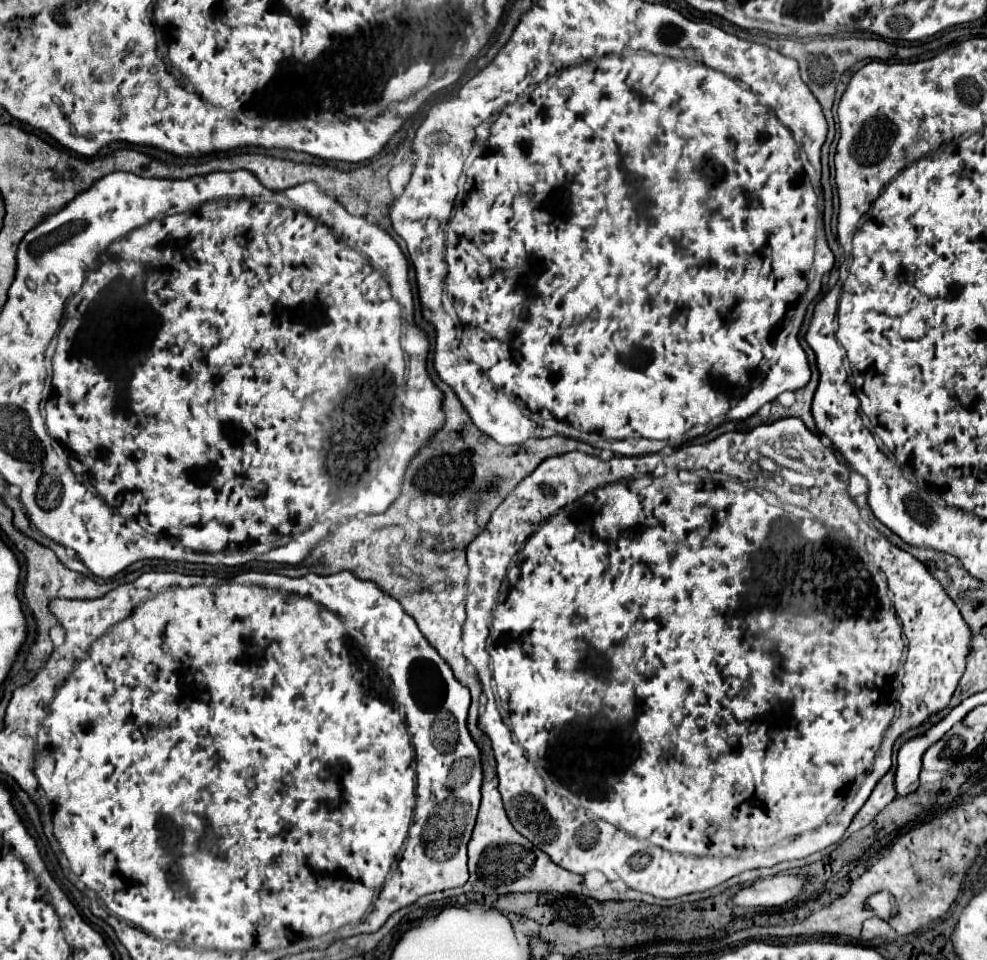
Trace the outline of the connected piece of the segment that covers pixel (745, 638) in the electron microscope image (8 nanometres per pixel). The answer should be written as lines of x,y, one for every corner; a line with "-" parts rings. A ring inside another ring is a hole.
787,417
787,419
779,419
779,421
775,421
775,423
771,423
771,425
759,425
759,427
755,427
755,429
751,429
751,431
733,431
733,433
723,433
723,435
719,435
719,437
717,437
717,439
713,439
713,441
709,441
709,443
703,443
703,445
683,445
683,447
679,447
679,449
677,449
677,451
675,451
675,453
673,453
673,455
671,455
671,457
663,457
663,455
657,455
657,453
655,453
655,455
643,455
643,457
613,457
613,459
611,459
611,461
601,461
601,459
599,459
599,457
591,457
591,455
585,455
585,453
579,453
579,451
575,451
575,453
569,453
569,455
567,455
567,453
565,453
565,455
557,455
557,457
549,457
549,459
545,459
545,461
543,461
543,463
541,463
541,465
539,465
539,467
537,467
537,469
535,469
535,471
533,471
533,473
531,473
531,475
529,475
529,477
525,477
525,479
523,479
523,481
521,481
521,483
519,483
519,485
517,485
517,487
515,487
515,489
513,489
513,491
511,491
511,493
509,493
509,495
507,495
507,497
505,497
505,499
503,499
503,503
501,503
501,505
499,505
499,507
497,507
497,509
495,509
495,513
493,513
493,515
491,515
491,519
489,519
489,523
487,523
487,527
485,527
485,529
483,529
483,531
481,531
481,533
479,533
479,535
477,535
477,537
475,537
475,539
473,539
473,541
471,541
471,543
469,543
469,545
467,545
467,565
469,565
469,575
467,575
467,595
465,595
465,599
467,599
467,605
465,605
465,609
467,609
467,621
465,621
465,627
463,627
463,655
465,655
465,657
467,657
467,661
469,661
469,663
471,663
471,665
473,665
473,667
475,667
475,669
477,669
477,675
479,675
479,681
481,681
481,685
483,685
483,693
485,693
485,697
487,697
487,705
485,705
485,711
483,711
483,713
481,713
481,717
479,717
479,729
481,729
481,731
483,731
483,733
485,733
485,735
489,735
489,739
491,739
491,743
493,743
493,751
495,751
495,759
497,759
497,775
499,775
499,791
501,791
501,797
503,797
503,805
505,805
505,811
507,811
507,817
509,817
509,821
511,821
511,825
513,825
513,827
515,827
515,829
517,829
517,831
519,831
519,833
521,833
521,835
523,835
523,837
527,837
527,839
529,839
529,841
531,841
531,843
533,843
533,845
535,845
535,847
539,847
539,849
541,849
541,851
545,851
545,853
547,853
547,855
549,855
549,857
551,857
551,859
553,859
553,861
555,861
555,863
557,863
557,865
559,865
559,867
563,867
563,869
567,869
567,871
571,871
571,873
577,873
577,875
585,875
585,873
589,873
589,871
601,871
601,873
603,873
603,875
605,875
605,877
607,877
607,879
609,879
609,881
623,881
623,883
625,883
625,885
627,885
627,887
631,887
631,889
635,889
635,891
641,891
641,893
649,893
649,895
653,895
653,897
661,897
661,899
675,899
675,897
679,897
679,895
687,895
687,893
695,893
695,891
705,891
705,889
711,889
711,887
715,887
715,885
719,885
719,883
723,883
723,881
727,881
727,879
729,879
729,877
733,877
733,875
737,875
737,873
743,873
743,871
747,871
747,869
759,869
759,867
773,867
773,865
777,865
777,863
783,863
783,861
793,861
793,859
803,859
803,857
807,857
807,855
811,855
811,853
817,853
817,851
821,851
821,849
825,849
825,847
829,847
829,845
833,845
833,843
837,843
837,841
839,841
839,839
841,839
841,837
843,837
843,833
845,833
845,829
847,829
847,827
849,827
849,823
851,823
851,819
853,819
853,815
855,815
855,813
857,813
857,811
859,811
859,809
861,809
861,805
863,805
863,803
865,803
865,801
867,801
867,799
869,799
869,795
871,795
871,791
873,791
873,787
875,787
875,785
877,785
877,781
879,781
879,779
881,779
881,777
883,777
883,775
885,775
885,773
887,773
887,771
889,771
889,769
891,769
891,753
889,753
889,751
891,751
891,749
893,749
893,743
895,743
895,739
897,739
897,737
899,737
899,735
901,735
901,733
903,733
903,731
907,731
907,729
909,729
909,727
917,727
917,725
921,725
921,723
923,723
923,721
925,721
925,719
927,719
927,717
929,717
929,715
933,715
933,713
937,713
937,711
941,711
941,709
943,709
943,707
945,707
945,705
947,705
947,703
949,703
949,699
951,699
951,695
953,695
953,691
955,691
955,687
957,687
957,683
959,683
959,679
961,679
961,675
963,675
963,671
965,671
965,657
967,657
967,653
969,653
969,641
971,641
971,631
969,631
969,627
967,627
967,623
965,623
965,621
963,621
963,617
961,617
961,613
959,613
959,609
957,609
957,605
955,605
955,603
953,603
953,601
951,601
951,599
949,599
949,595
947,595
947,593
945,593
945,589
943,589
943,587
941,587
941,585
939,585
939,581
937,581
937,579
935,579
935,577
933,577
933,575
931,575
931,573
929,573
929,571
927,571
927,567
925,567
925,565
923,565
923,563
919,563
919,561
917,561
917,559
915,559
915,557
911,557
911,555
909,555
909,553
907,553
907,551
901,551
901,549
897,549
897,547
895,547
895,545
893,545
893,543
892,543
892,542
891,542
891,541
890,541
890,539
889,539
889,537
888,537
888,536
887,536
887,535
888,535
888,534
894,534
894,533
892,533
892,532
891,532
891,531
890,531
890,530
889,530
889,529
886,529
886,530
885,530
885,526
884,526
884,528
882,528
882,525
881,525
881,528
880,528
880,526
879,526
879,527
878,527
878,525
879,525
879,524
882,524
882,523
881,523
881,522
880,522
880,521
879,521
879,520
878,520
878,519
877,519
877,518
876,518
876,517
875,517
875,516
874,516
874,515
873,515
873,513
872,513
872,511
871,511
871,509
870,509
870,507
869,507
869,506
868,506
868,504
867,504
867,491
868,491
868,483
867,483
867,480
866,480
866,479
865,479
865,478
864,478
864,477
863,477
863,481
852,481
852,479
850,479
850,477
849,477
849,469
847,469
847,465
843,465
843,463
839,463
839,461
837,461
837,459
835,459
835,451
833,451
833,449
827,449
827,447
825,447
825,445
823,445
823,443
821,443
821,439
819,439
819,435
815,435
815,433
811,433
811,431
809,431
809,429
807,429
807,427
805,427
805,423
803,423
803,421
801,421
801,419
795,419
795,417
-
783,455
787,455
787,457
789,457
789,459
791,459
791,469
785,469
785,467
787,467
787,459
783,459
-
659,461
663,461
663,463
665,463
665,465
669,465
669,463
671,463
671,467
679,467
679,469
687,469
687,471
679,471
679,469
671,469
671,471
667,471
667,473
665,473
665,475
661,475
661,477
655,477
655,475
647,475
647,473
651,473
651,471
653,471
653,469
655,469
655,467
657,467
657,463
659,463
-
691,469
707,469
707,471
721,471
721,473
727,473
727,475
731,475
731,477
735,477
735,478
736,478
736,480
737,480
737,481
741,481
741,483
745,483
745,484
747,484
747,486
748,486
748,488
747,488
747,487
743,487
743,485
739,485
739,483
735,483
735,481
731,481
731,479
727,479
727,481
719,481
719,483
717,483
717,481
711,481
711,479
703,479
703,477
699,477
699,475
695,475
695,473
693,473
693,471
691,471
-
887,581
889,581
889,587
891,587
891,591
893,591
893,605
891,605
891,601
889,601
889,589
887,589
-
897,617
898,617
898,619
899,619
899,621
900,621
900,623
903,623
903,633
905,633
905,637
907,637
907,641
909,641
909,643
907,643
907,649
909,649
909,651
907,651
907,661
905,661
905,675
903,675
903,679
902,679
902,681
901,681
901,683
902,683
902,686
903,686
903,687
902,687
902,691
901,691
901,697
899,697
899,698
898,698
898,701
897,701
897,702
898,702
898,706
897,706
897,713
898,713
898,712
899,712
899,713
898,713
898,715
897,715
897,717
895,717
895,675
897,675
897,671
899,671
899,655
901,655
901,649
903,649
903,637
901,637
901,635
899,635
899,631
897,631
897,629
899,629
899,627
901,627
901,625
899,625
899,621
897,621
-
489,625
491,625
491,629
493,629
493,633
491,633
491,657
493,657
493,671
491,671
491,663
489,663
489,659
491,659
491,657
489,657
489,653
487,653
487,651
485,651
485,639
487,639
487,629
489,629

